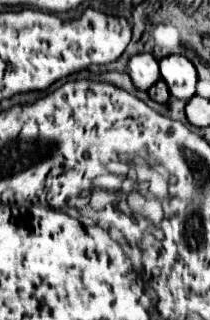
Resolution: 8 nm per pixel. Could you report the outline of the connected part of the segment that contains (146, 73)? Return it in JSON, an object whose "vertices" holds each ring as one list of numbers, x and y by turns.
{"vertices":[[151,53,133,55,129,61,129,69,131,69,129,75,131,75,135,87,141,91,147,91,151,85,155,85,161,79,159,63]]}

